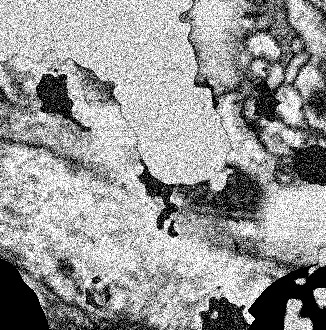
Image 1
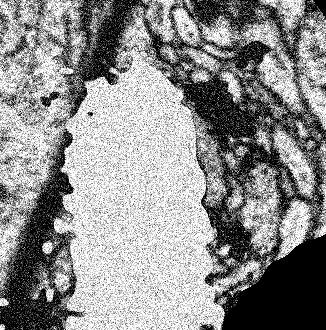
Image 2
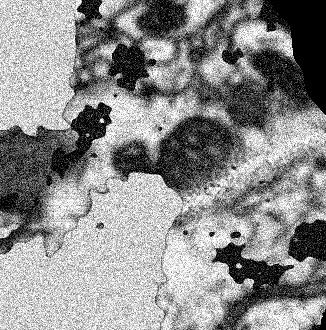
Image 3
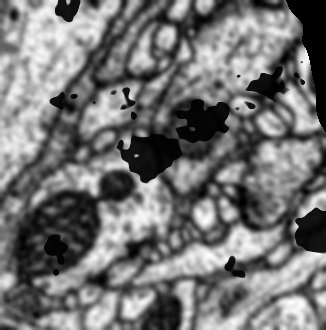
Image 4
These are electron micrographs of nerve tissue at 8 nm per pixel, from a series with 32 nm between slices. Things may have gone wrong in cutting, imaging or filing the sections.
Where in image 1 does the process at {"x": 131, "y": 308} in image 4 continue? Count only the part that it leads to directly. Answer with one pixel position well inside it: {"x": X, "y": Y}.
{"x": 287, "y": 107}

